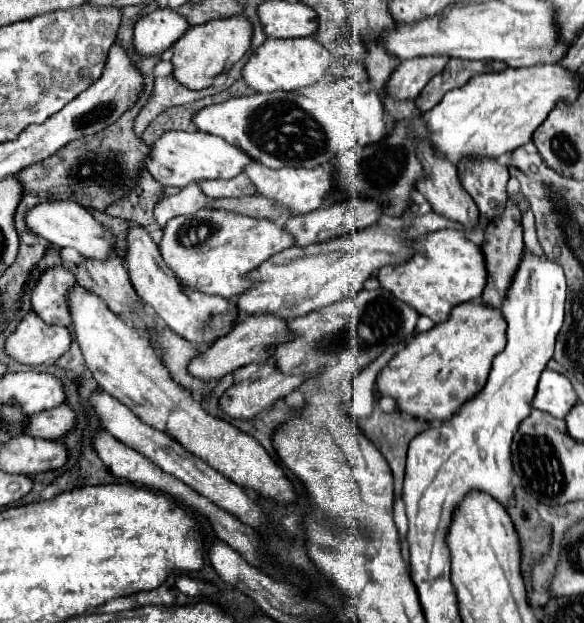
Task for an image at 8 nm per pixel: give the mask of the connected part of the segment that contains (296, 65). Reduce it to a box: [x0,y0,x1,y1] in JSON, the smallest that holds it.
[242,37,330,93]

